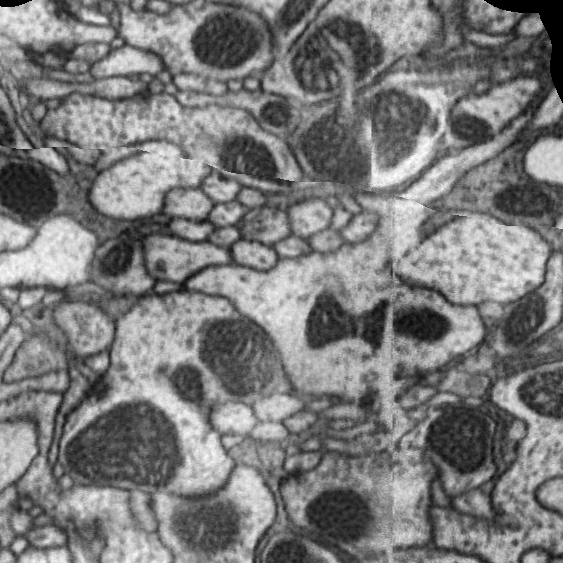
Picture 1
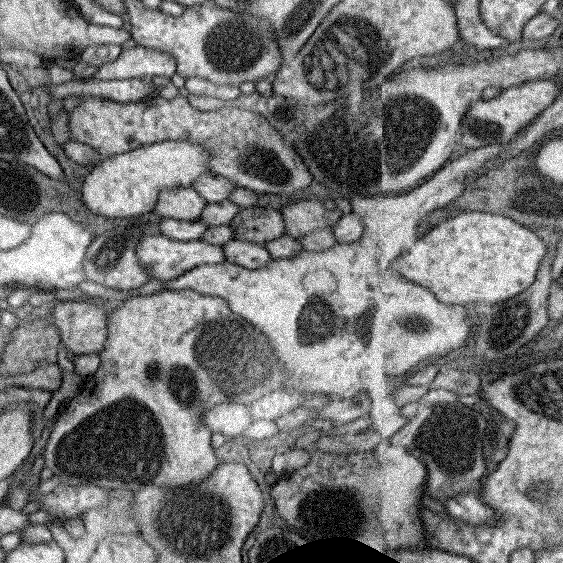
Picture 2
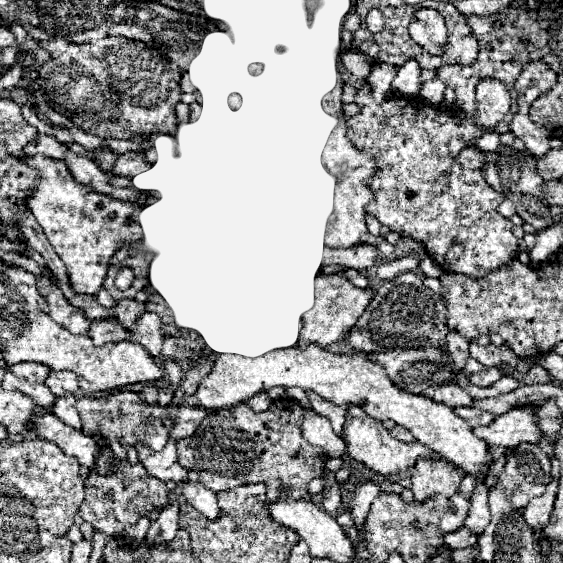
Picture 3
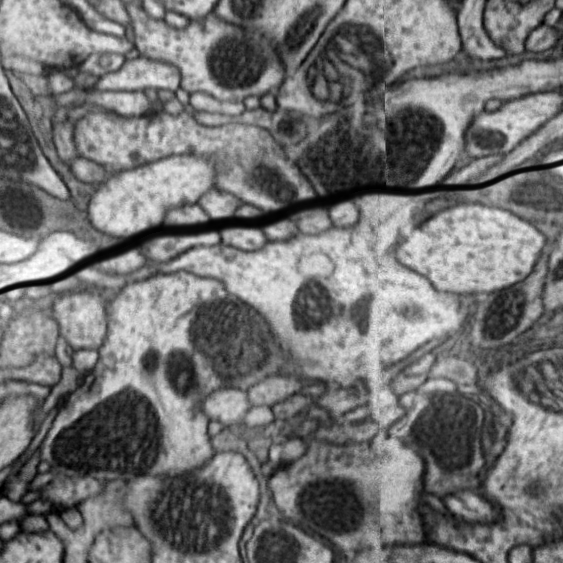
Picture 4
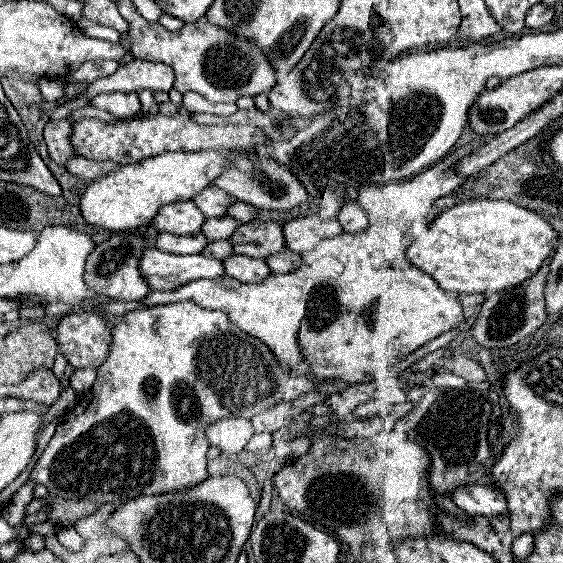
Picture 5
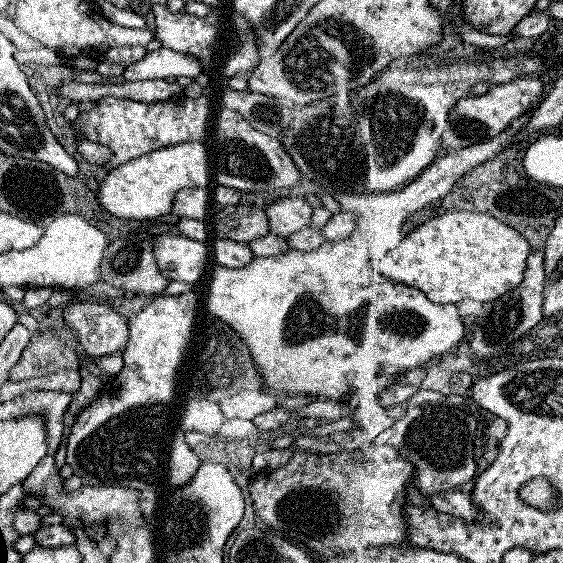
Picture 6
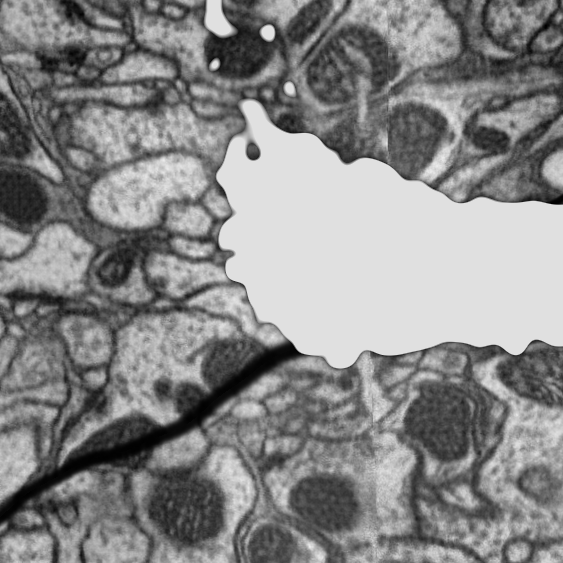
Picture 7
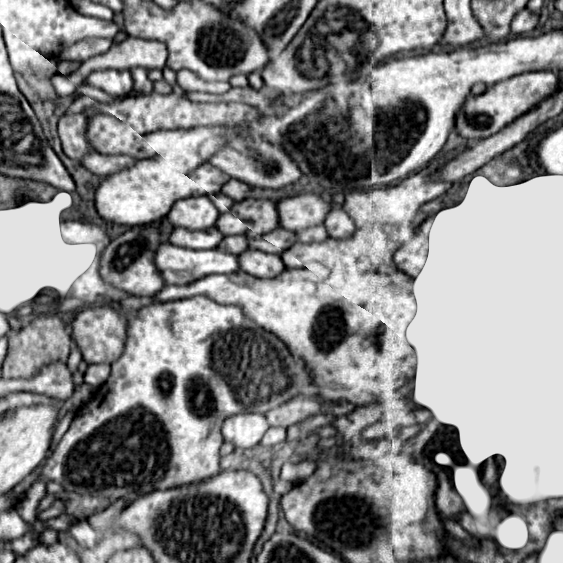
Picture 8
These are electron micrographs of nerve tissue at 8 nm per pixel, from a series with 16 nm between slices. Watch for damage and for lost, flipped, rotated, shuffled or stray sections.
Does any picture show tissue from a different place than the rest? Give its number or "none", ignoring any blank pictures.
3

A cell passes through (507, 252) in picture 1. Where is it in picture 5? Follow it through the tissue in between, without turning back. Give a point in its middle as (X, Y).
(479, 246)

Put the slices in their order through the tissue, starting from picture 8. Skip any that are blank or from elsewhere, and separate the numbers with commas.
8, 5, 4, 2, 7, 6, 1

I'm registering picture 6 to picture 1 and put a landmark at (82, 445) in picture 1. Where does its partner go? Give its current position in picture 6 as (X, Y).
(92, 445)

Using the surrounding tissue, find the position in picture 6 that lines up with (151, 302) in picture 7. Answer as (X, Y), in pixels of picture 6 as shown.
(165, 287)

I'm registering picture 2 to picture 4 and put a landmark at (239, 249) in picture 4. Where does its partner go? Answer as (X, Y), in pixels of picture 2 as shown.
(244, 267)

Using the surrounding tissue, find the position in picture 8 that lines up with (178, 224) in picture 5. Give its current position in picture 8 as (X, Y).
(192, 219)

